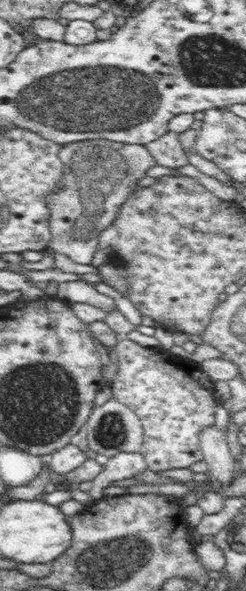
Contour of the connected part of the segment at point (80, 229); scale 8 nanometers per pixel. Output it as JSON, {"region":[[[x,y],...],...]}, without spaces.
{"region":[[[88,139],[62,145],[60,159],[65,163],[64,187],[58,194],[46,197],[50,207],[50,243],[47,247],[56,253],[64,253],[82,265],[90,264],[98,247],[98,237],[102,230],[114,222],[118,205],[132,191],[136,181],[144,177],[144,171],[154,167],[157,161],[148,148],[140,144],[128,144],[108,139]]]}

